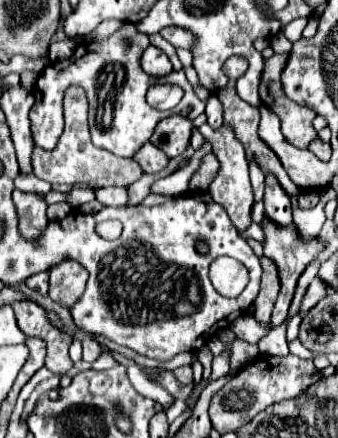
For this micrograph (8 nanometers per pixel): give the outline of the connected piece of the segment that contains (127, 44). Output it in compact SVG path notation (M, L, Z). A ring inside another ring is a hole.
M125 24L119 32L99 42L83 42L77 46L75 56L65 62L49 64L37 78L33 96L35 104L29 112L31 120L31 136L35 146L43 150L55 148L61 132L63 132L63 94L71 84L79 84L89 98L89 130L91 140L97 148L105 148L121 158L133 158L133 154L151 138L159 120L169 114L181 114L189 120L195 120L205 112L205 102L197 98L193 86L185 78L185 72L171 72L165 78L147 76L139 64L141 54L145 52L147 38L137 32L133 24ZM153 84L177 84L185 90L183 100L171 112L159 112L147 106L145 94Z

